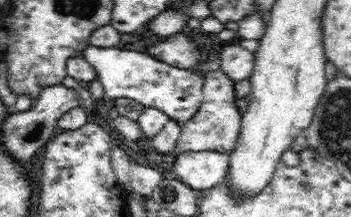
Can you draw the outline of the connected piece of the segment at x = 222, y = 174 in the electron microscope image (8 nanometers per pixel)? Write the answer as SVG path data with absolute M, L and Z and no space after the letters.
M187 151L175 158L173 171L178 179L191 189L204 194L227 181L229 156L229 154L217 151Z

